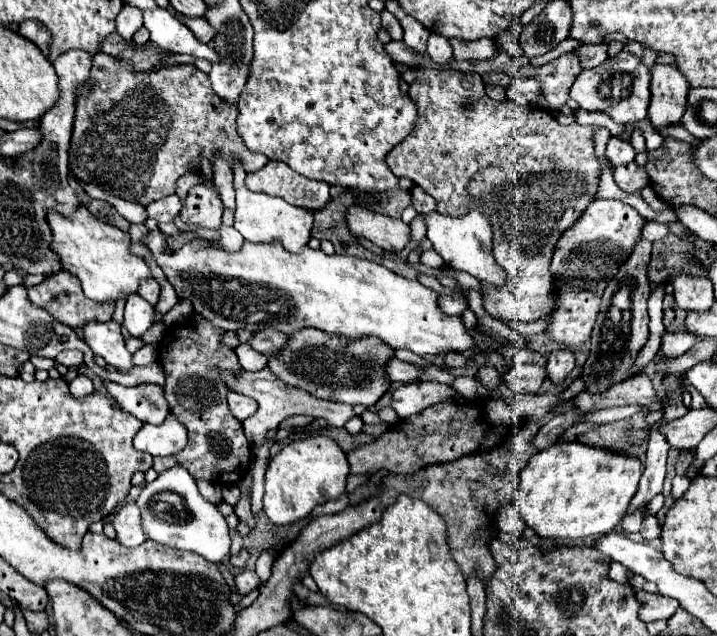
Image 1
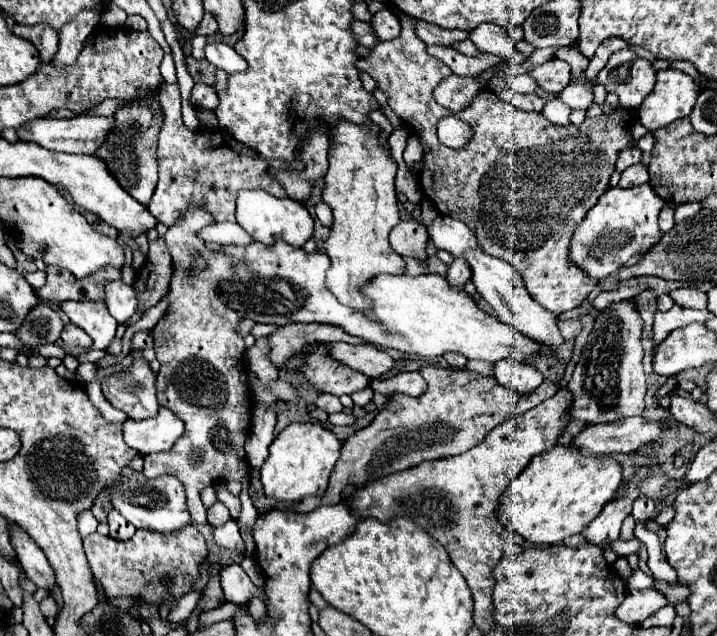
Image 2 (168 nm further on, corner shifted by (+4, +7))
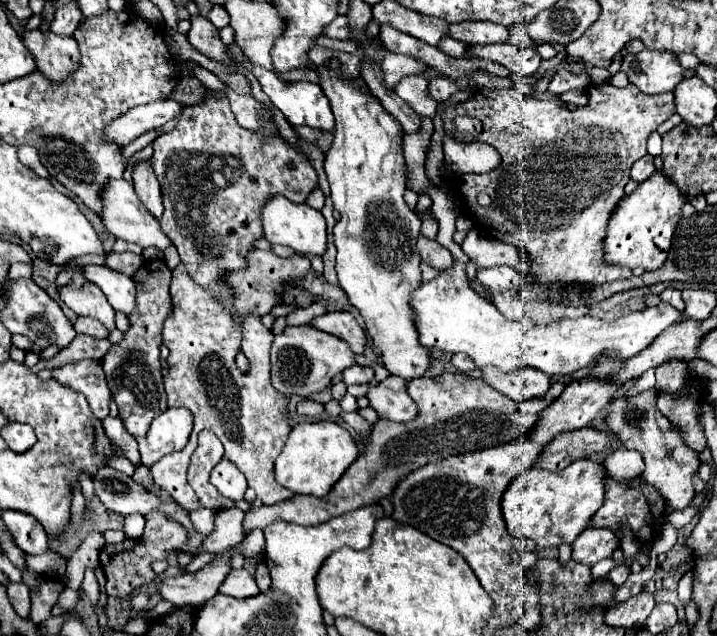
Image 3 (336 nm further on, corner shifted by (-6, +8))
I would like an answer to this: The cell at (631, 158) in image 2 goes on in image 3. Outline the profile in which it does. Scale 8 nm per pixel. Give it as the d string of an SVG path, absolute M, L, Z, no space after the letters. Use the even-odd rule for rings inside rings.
M643 156L641 160L637 160L635 164L633 164L633 168L631 168L631 180L633 182L637 182L637 184L641 184L641 182L645 182L647 178L651 178L651 174L655 172L655 166L653 166L653 156Z

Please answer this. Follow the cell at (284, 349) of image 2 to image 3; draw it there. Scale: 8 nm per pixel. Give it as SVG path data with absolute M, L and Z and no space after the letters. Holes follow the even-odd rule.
M327 312L311 322L315 328L325 330L327 334L345 340L355 354L363 354L365 348L365 330L355 322L349 312Z

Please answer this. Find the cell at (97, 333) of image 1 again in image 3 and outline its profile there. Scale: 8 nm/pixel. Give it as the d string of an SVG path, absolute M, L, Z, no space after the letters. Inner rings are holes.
M73 284L59 286L59 298L65 302L75 314L79 316L93 316L99 322L103 322L109 330L115 328L115 310L111 304L107 304L107 298L95 284L83 284L81 288L75 288Z

